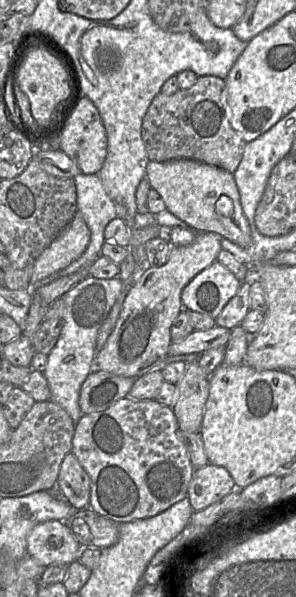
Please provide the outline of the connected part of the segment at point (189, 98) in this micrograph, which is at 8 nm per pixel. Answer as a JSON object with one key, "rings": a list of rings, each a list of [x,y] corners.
{"rings":[[[200,76],[188,89],[172,95],[159,93],[142,121],[142,140],[151,161],[193,159],[234,173],[247,142],[230,124],[230,108],[225,79]]]}

